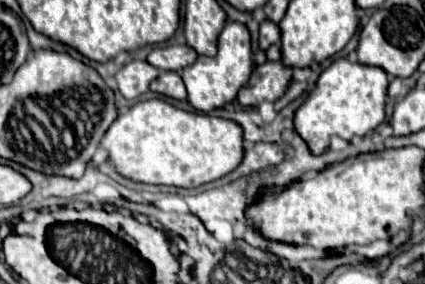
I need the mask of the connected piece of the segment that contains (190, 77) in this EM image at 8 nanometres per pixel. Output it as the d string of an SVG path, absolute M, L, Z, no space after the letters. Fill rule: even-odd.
M226 23L218 37L218 53L216 57L200 55L188 69L182 69L182 81L188 91L188 103L202 113L210 113L212 109L224 107L226 103L236 99L238 89L248 81L252 73L252 47L250 33L242 23Z

